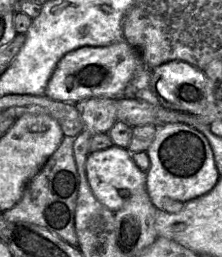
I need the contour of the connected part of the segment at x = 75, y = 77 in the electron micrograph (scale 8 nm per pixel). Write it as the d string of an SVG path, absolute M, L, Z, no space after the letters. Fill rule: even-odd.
M125 40L107 46L84 46L65 54L57 63L45 95L58 101L78 103L93 97L122 97L137 70L147 66L138 52Z

